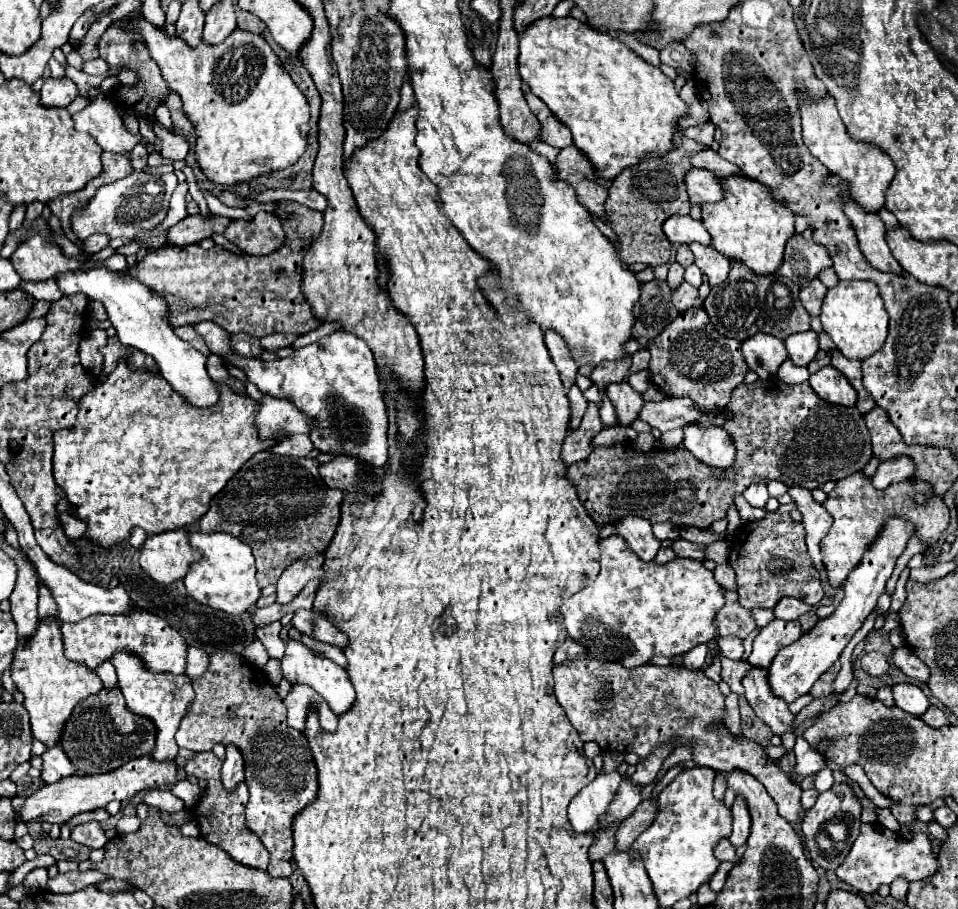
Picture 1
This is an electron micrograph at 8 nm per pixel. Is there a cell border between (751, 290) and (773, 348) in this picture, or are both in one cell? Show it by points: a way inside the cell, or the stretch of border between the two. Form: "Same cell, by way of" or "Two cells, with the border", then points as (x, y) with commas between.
Two cells, with the border (741, 344), (746, 339), (750, 339), (756, 333), (761, 332), (784, 340)

